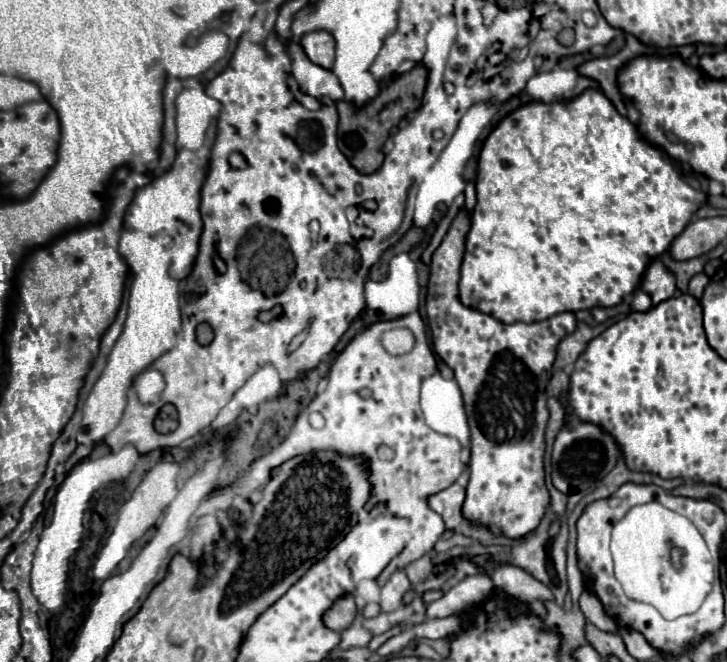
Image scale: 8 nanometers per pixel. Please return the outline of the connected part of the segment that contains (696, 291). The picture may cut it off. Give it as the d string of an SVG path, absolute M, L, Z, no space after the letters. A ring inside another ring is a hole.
M698 273L698 275L692 277L692 281L690 281L690 285L688 285L688 293L694 295L696 299L700 299L706 285L708 285L708 275L706 275L706 273Z

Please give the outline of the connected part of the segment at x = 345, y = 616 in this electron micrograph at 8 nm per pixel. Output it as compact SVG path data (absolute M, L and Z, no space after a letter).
M342 597L340 601L336 601L336 605L324 615L324 623L328 625L328 629L334 629L334 631L344 631L352 625L352 621L356 619L356 603L354 603L354 597Z

